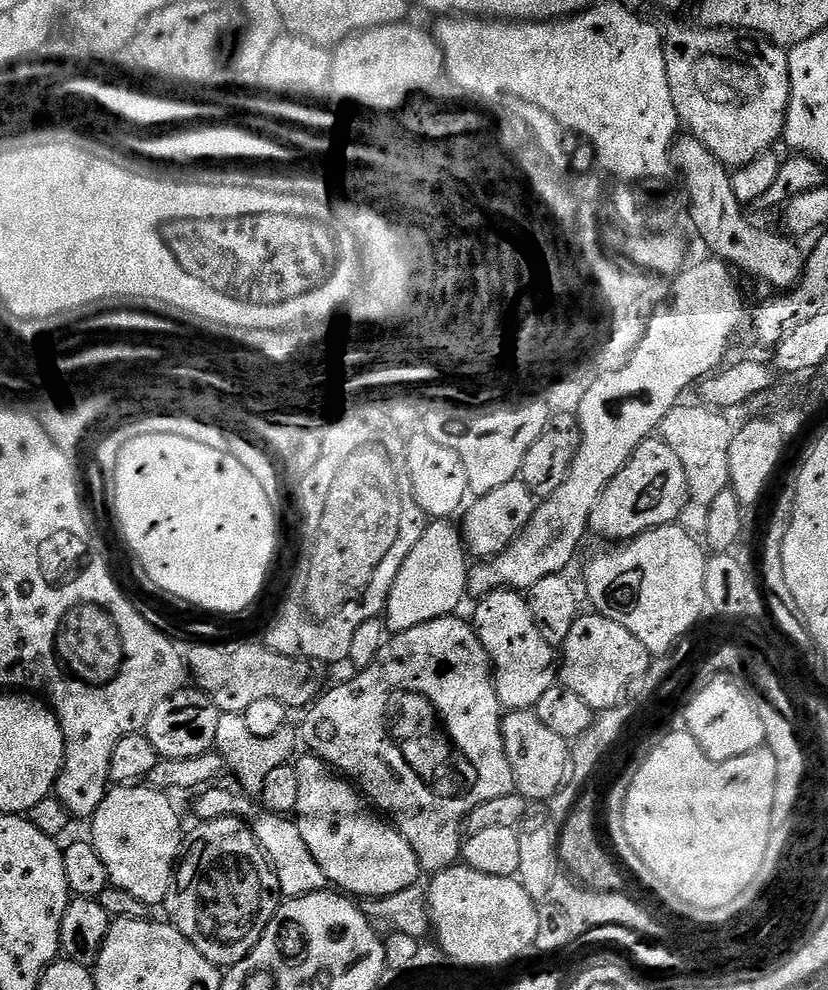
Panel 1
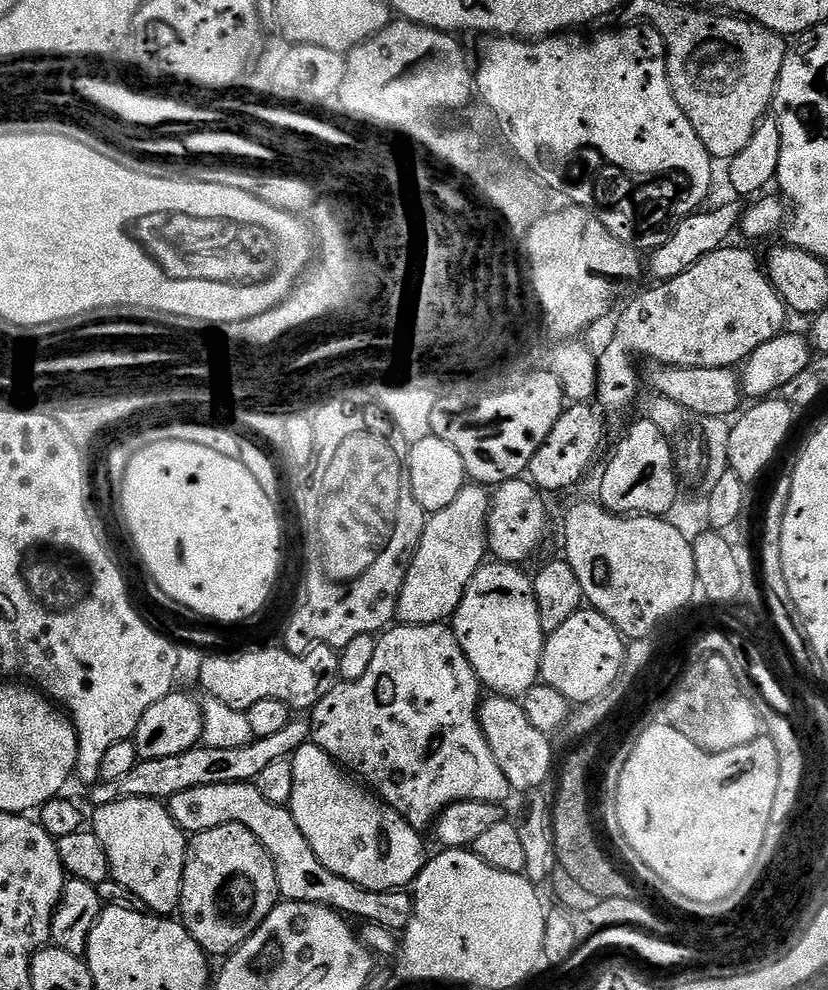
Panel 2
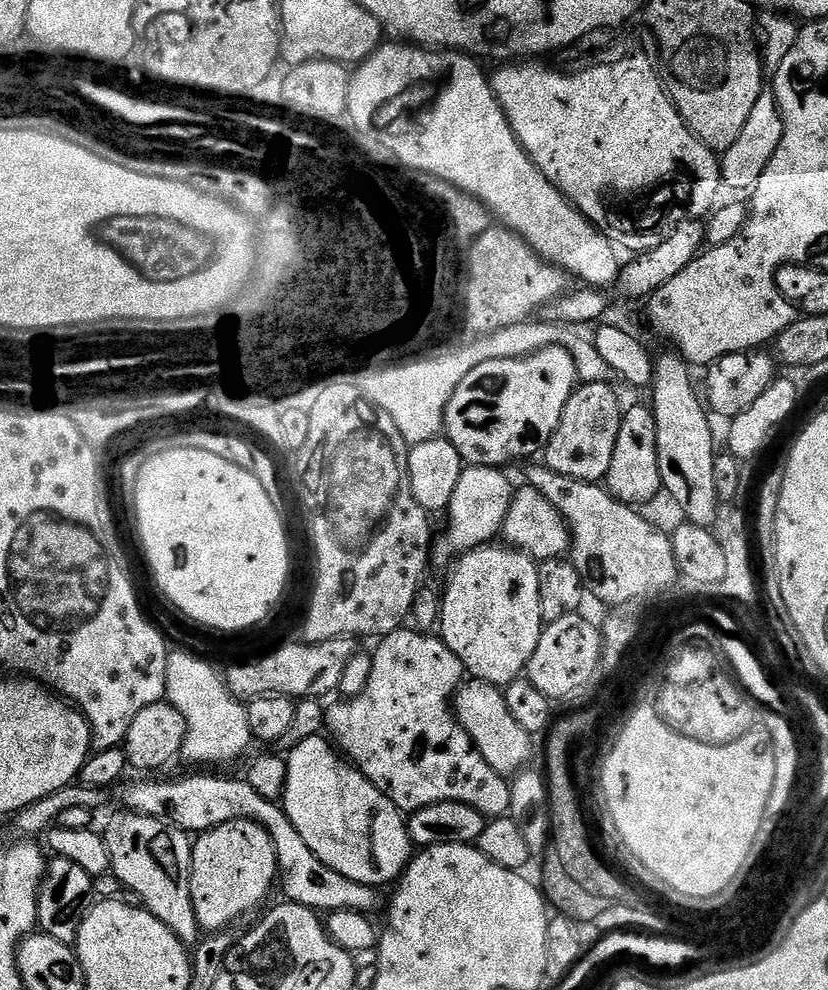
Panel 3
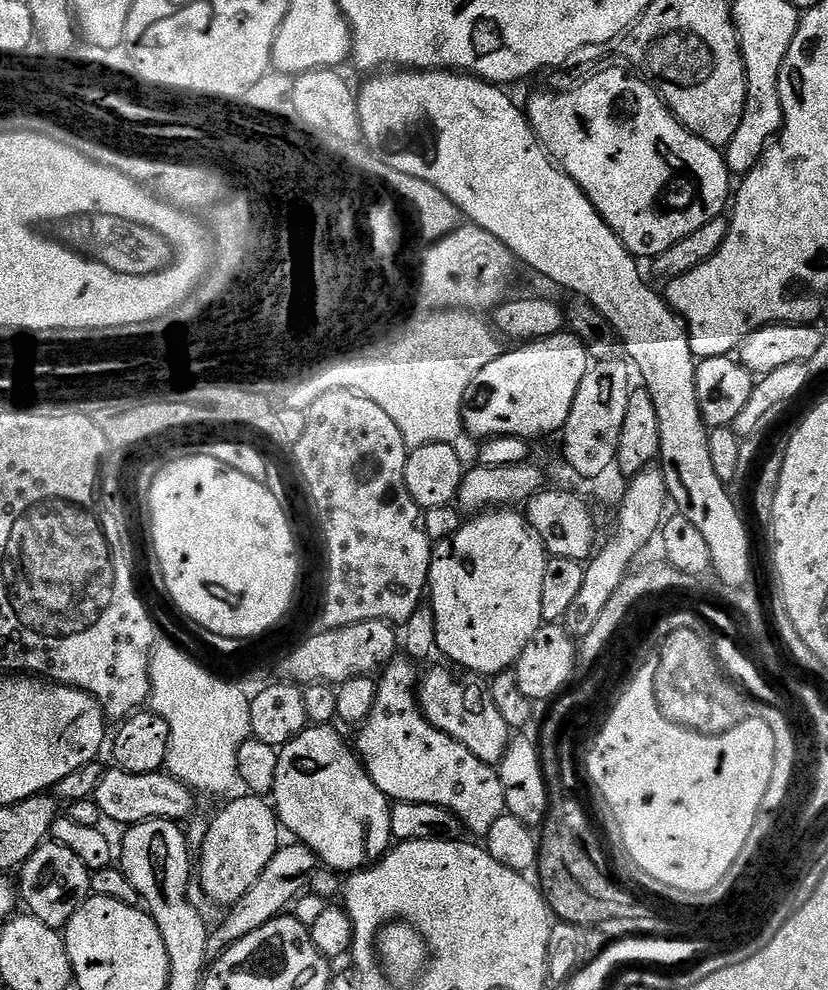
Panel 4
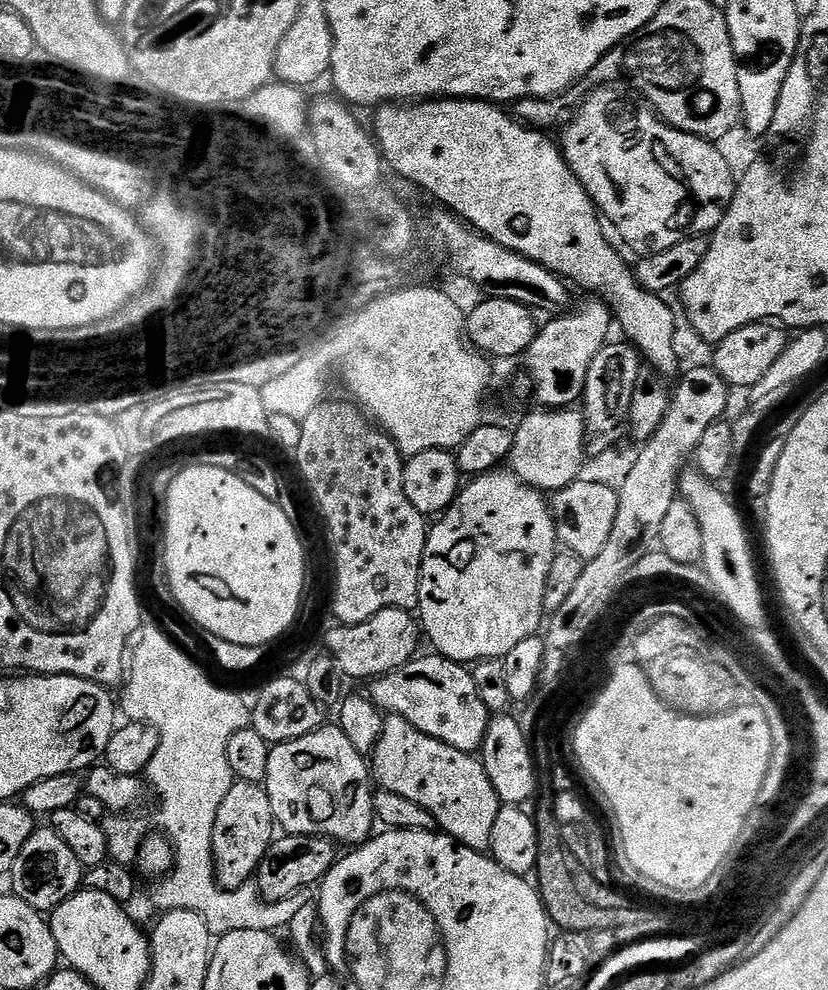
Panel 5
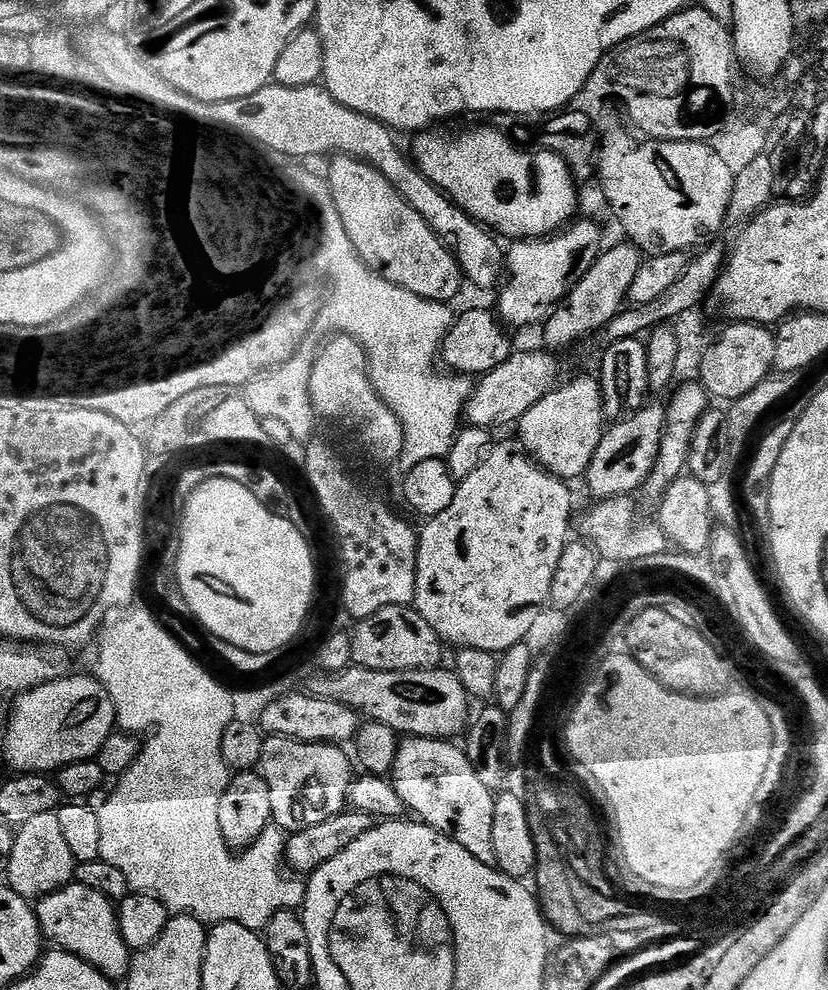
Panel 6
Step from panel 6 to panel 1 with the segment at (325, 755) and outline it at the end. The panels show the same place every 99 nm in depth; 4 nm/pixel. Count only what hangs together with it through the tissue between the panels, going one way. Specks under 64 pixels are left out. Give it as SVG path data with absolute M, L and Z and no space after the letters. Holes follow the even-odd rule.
M311 754L302 756L295 761L298 770L298 806L294 819L302 838L306 838L310 854L314 854L314 862L322 866L329 885L356 898L371 898L398 894L398 890L406 890L417 883L421 879L419 876L422 876L420 863L410 842L406 842L395 824L374 810L373 805L343 775L333 771L325 760Z

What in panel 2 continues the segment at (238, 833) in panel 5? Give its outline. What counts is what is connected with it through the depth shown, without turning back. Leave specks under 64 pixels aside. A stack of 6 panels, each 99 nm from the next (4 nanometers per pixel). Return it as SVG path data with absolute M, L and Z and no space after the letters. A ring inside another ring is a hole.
M218 826L214 830L197 832L188 840L178 916L184 929L209 957L231 956L254 930L258 930L277 903L274 862L262 842L258 842L246 826Z

